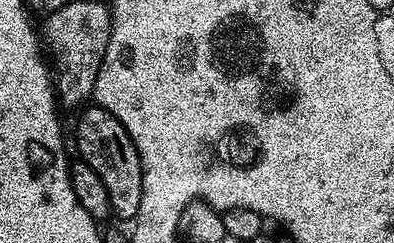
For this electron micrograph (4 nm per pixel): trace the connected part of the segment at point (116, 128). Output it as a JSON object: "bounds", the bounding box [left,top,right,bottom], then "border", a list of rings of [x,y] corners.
{"bounds":[76,106,142,222],"border":[[[99,106],[85,107],[79,113],[80,121],[76,124],[76,148],[79,159],[84,160],[102,183],[106,186],[106,194],[110,194],[111,215],[121,216],[127,222],[135,221],[138,214],[138,202],[142,202],[142,162],[138,158],[138,150],[126,134],[126,126],[114,118],[106,109]]]}

